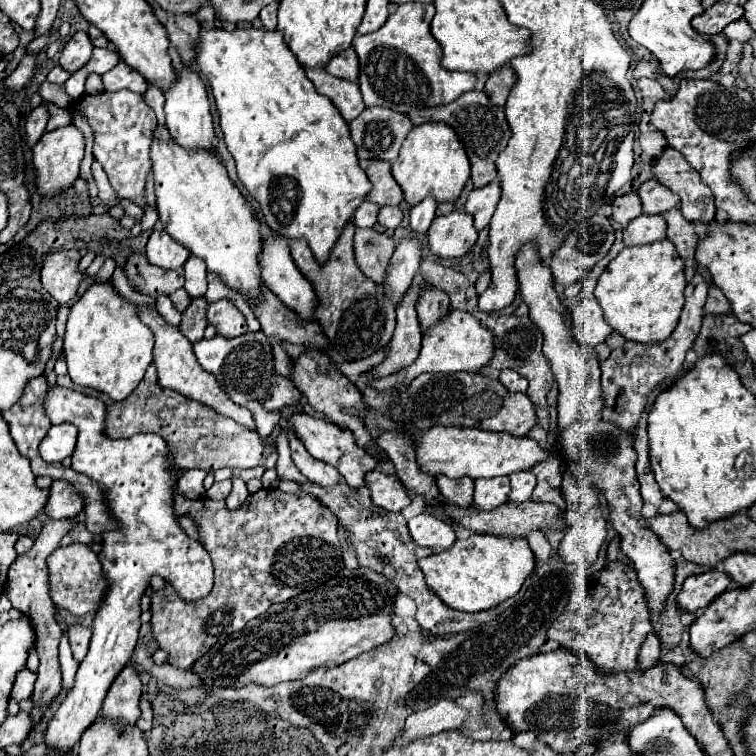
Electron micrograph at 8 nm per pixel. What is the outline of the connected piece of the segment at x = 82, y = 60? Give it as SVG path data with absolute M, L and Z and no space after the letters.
M79 31L71 37L71 41L63 47L61 57L59 57L59 65L67 71L67 73L75 73L81 67L85 67L85 63L89 63L93 45L89 41L89 35L85 31Z

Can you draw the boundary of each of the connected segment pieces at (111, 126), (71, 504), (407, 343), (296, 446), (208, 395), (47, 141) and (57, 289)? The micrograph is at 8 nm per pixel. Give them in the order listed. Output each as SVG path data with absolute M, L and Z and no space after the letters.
M103 91L97 95L85 93L77 101L73 101L71 109L89 121L95 137L93 157L103 165L103 171L107 173L115 193L123 199L133 201L141 209L147 209L145 181L153 167L149 153L157 121L155 111L145 103L145 97L133 91L115 91L115 93Z
M53 481L45 505L45 513L49 515L49 519L73 519L81 513L81 509L83 509L81 495L69 483Z
M423 283L413 285L407 291L407 295L403 297L403 301L397 305L397 329L393 333L391 343L387 345L385 361L371 371L373 377L393 375L393 373L409 367L411 363L415 363L415 359L419 357L421 327L419 327L419 319L415 313L415 301L419 297L421 287L423 287Z
M289 433L289 445L291 445L291 457L297 465L297 469L311 481L311 483L317 483L321 487L335 487L339 485L341 477L339 477L339 471L335 471L335 467L311 457L303 443L297 439L295 433Z
M135 305L139 319L153 331L155 335L155 351L153 351L153 365L157 367L157 377L159 377L159 385L161 387L169 387L189 399L195 399L207 407L213 407L217 413L231 417L233 421L237 421L239 425L245 425L249 429L255 429L255 421L253 415L245 409L239 407L235 403L231 403L227 399L227 393L219 387L219 383L215 381L213 375L209 375L207 371L203 371L203 367L199 365L199 361L195 359L193 353L193 345L189 343L187 337L181 335L181 331L177 327L171 327L171 323L167 323L157 311L155 307L145 307L145 305Z
M75 125L59 127L51 133L45 133L39 139L39 143L33 147L33 171L35 171L37 193L43 199L51 199L51 197L61 195L73 187L75 179L79 177L79 165L83 159L83 149L85 149L83 133Z
M77 249L53 251L45 257L41 269L43 289L49 291L61 305L73 303L77 299L83 273L79 271L81 253Z

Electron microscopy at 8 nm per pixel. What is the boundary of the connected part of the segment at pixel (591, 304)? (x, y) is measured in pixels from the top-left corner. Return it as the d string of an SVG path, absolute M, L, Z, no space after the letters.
M583 299L571 311L573 337L579 345L597 345L611 333L609 323L603 319L597 299Z

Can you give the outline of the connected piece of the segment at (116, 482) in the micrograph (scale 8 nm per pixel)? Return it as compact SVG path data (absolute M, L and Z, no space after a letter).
M65 387L47 389L45 411L51 424L69 422L78 429L71 469L91 477L103 489L105 505L117 523L117 529L103 531L103 549L99 561L107 581L105 595L95 611L91 625L93 637L89 653L79 665L75 685L51 717L45 743L53 751L73 751L89 723L101 715L103 699L113 679L131 661L139 637L139 603L151 577L163 577L185 601L199 601L213 589L213 563L199 541L187 537L173 511L173 493L177 469L171 463L167 441L153 433L141 433L127 439L107 439L103 435L106 407L93 397Z

